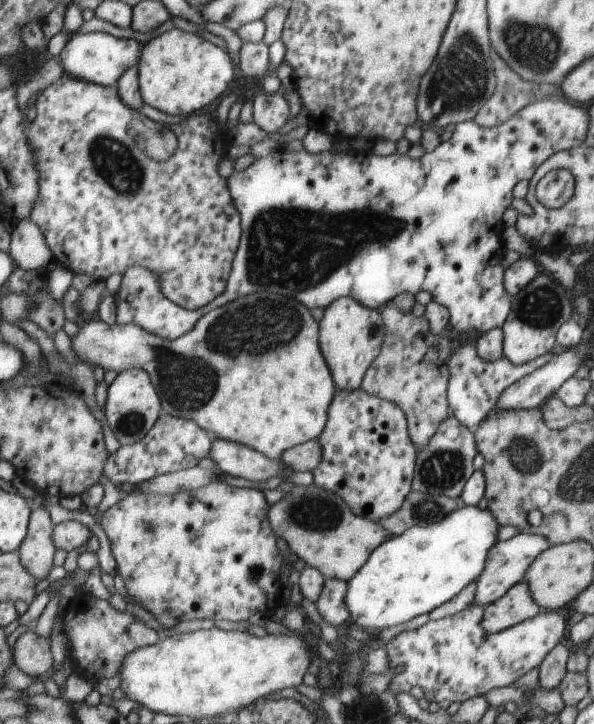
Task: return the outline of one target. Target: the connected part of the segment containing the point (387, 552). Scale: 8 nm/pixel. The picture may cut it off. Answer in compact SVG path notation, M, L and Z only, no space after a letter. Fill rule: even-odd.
M461 502L456 510L444 516L440 522L411 526L398 536L391 535L370 554L358 573L346 582L344 605L352 622L375 635L384 628L404 624L423 614L430 615L432 610L454 598L470 582L476 582L484 569L489 551L497 543L499 528L494 514L488 508L482 510Z

